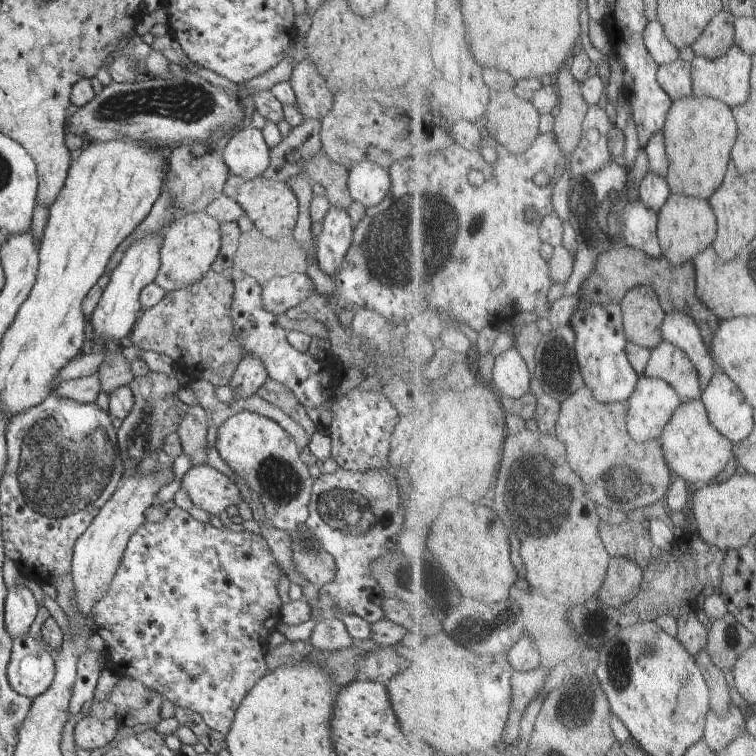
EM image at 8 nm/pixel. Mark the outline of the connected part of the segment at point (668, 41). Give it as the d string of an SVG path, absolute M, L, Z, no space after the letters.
M651 21L646 29L646 44L661 66L680 60L680 47L668 36L662 21Z

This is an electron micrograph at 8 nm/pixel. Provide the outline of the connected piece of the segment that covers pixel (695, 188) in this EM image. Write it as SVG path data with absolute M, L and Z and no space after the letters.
M684 97L674 103L665 130L671 160L670 184L674 193L704 200L724 186L733 160L733 152L741 136L735 107L714 97Z

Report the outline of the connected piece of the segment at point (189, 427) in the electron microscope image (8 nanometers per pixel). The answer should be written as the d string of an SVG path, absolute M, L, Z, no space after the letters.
M200 405L190 407L177 433L180 436L183 453L188 456L193 466L206 464L206 434L210 425L210 416Z

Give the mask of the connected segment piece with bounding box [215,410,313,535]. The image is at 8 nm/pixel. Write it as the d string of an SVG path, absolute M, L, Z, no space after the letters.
M238 411L217 428L215 446L222 460L254 492L269 522L283 533L293 535L309 516L312 476L300 459L297 444L275 420L252 411Z

